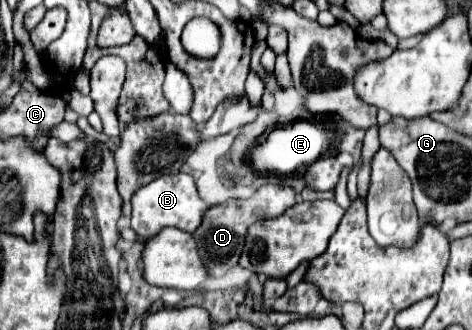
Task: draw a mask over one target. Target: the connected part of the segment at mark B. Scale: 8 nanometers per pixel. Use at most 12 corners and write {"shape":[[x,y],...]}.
{"shape":[[189,174],[161,176],[131,198],[131,228],[195,232],[207,212]]}

